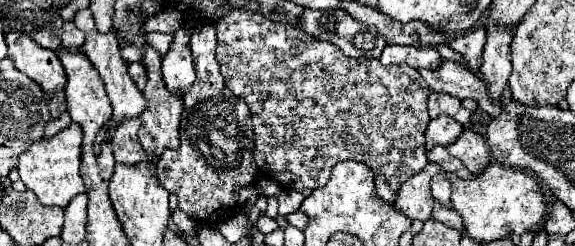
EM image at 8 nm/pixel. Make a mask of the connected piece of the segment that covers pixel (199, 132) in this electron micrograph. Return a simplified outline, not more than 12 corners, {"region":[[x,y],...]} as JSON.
{"region":[[212,25],[192,31],[196,83],[180,147],[156,175],[214,225],[258,179],[250,107],[220,75]]}

